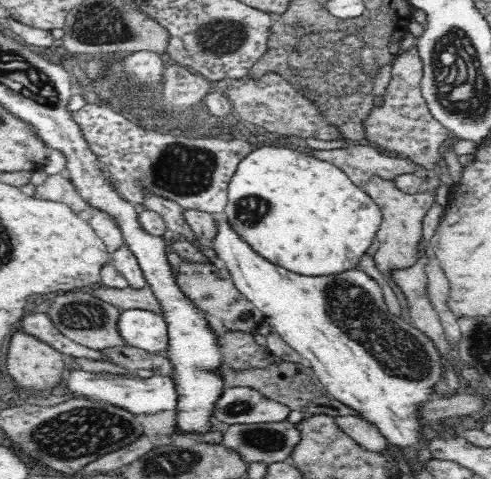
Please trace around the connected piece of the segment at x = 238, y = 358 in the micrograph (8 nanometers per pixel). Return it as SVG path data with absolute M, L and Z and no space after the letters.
M225 331L223 343L223 361L233 367L263 367L277 363L279 359L261 345L255 343L255 333L241 333L241 331Z

